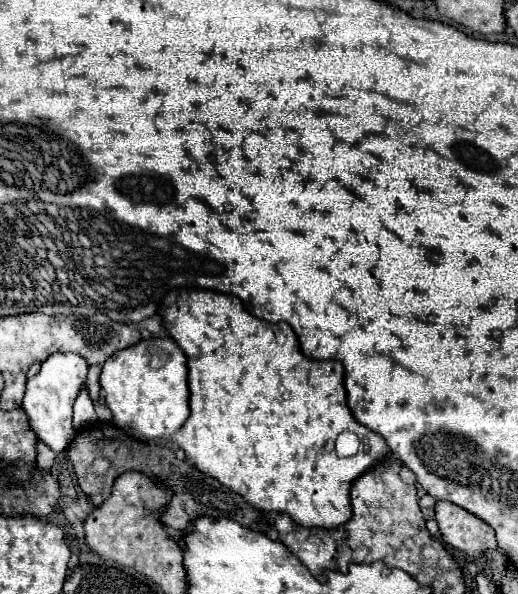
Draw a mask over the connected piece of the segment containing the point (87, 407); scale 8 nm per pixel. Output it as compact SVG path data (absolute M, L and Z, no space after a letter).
M82 386L78 392L78 398L74 402L74 428L84 428L88 424L96 422L96 412L94 412L94 404L92 398L88 394L88 388Z

